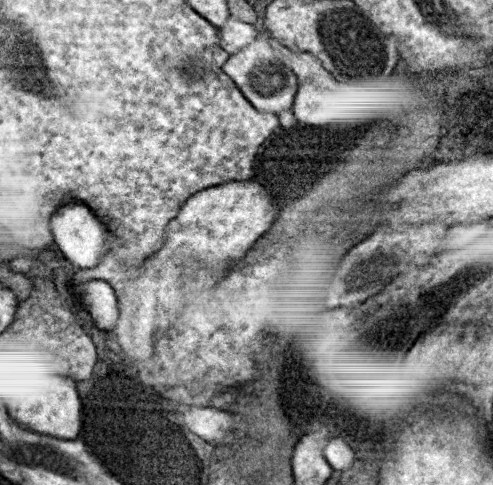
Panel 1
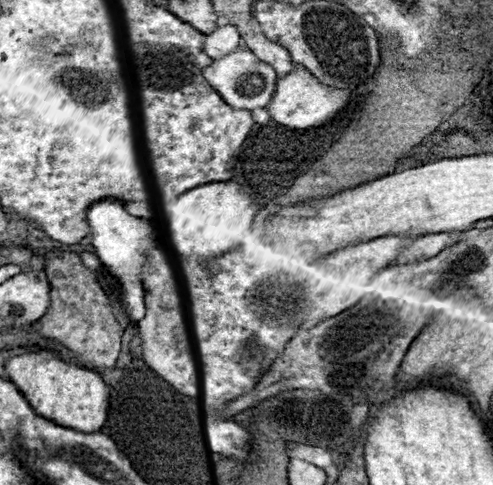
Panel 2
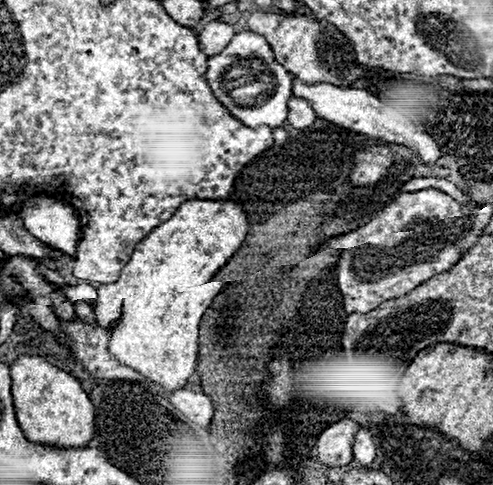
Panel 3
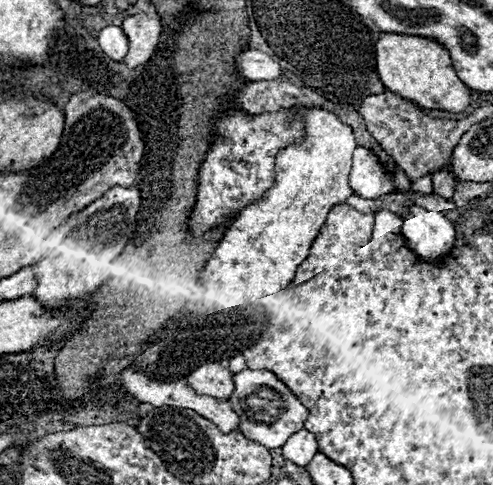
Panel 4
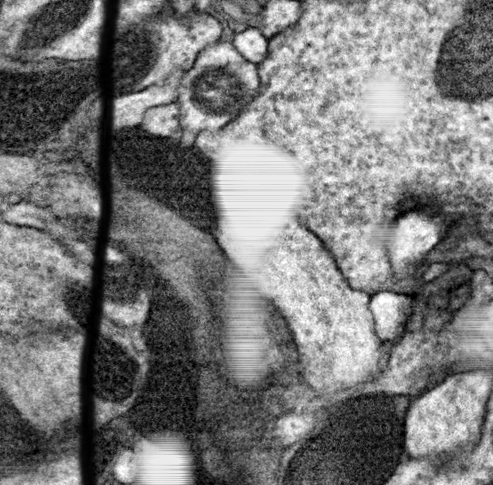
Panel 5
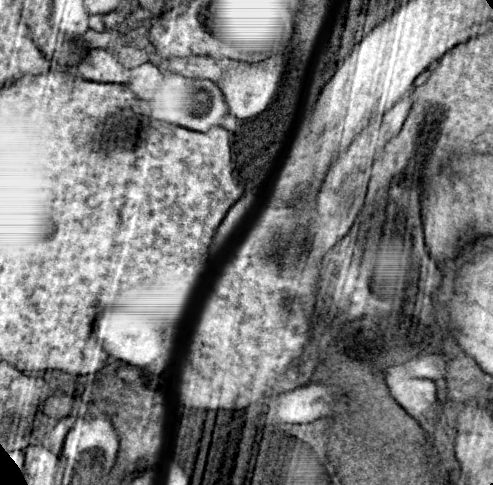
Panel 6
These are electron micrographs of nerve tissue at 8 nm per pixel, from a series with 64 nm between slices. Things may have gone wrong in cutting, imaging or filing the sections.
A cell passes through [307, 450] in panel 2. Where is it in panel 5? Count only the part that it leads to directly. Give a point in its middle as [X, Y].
[125, 469]

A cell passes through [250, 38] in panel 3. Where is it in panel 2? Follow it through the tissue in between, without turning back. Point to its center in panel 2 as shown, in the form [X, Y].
[246, 83]

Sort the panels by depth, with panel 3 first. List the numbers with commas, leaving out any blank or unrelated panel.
3, 5, 4, 1, 6, 2

